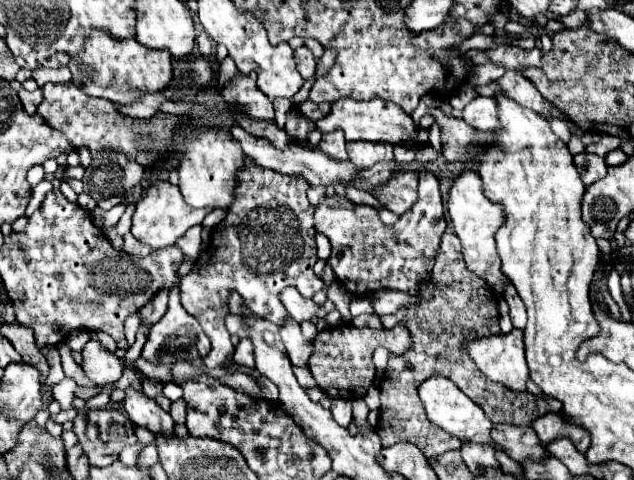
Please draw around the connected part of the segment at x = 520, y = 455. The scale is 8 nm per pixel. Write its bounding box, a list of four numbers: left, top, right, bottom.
[491,425,549,461]

